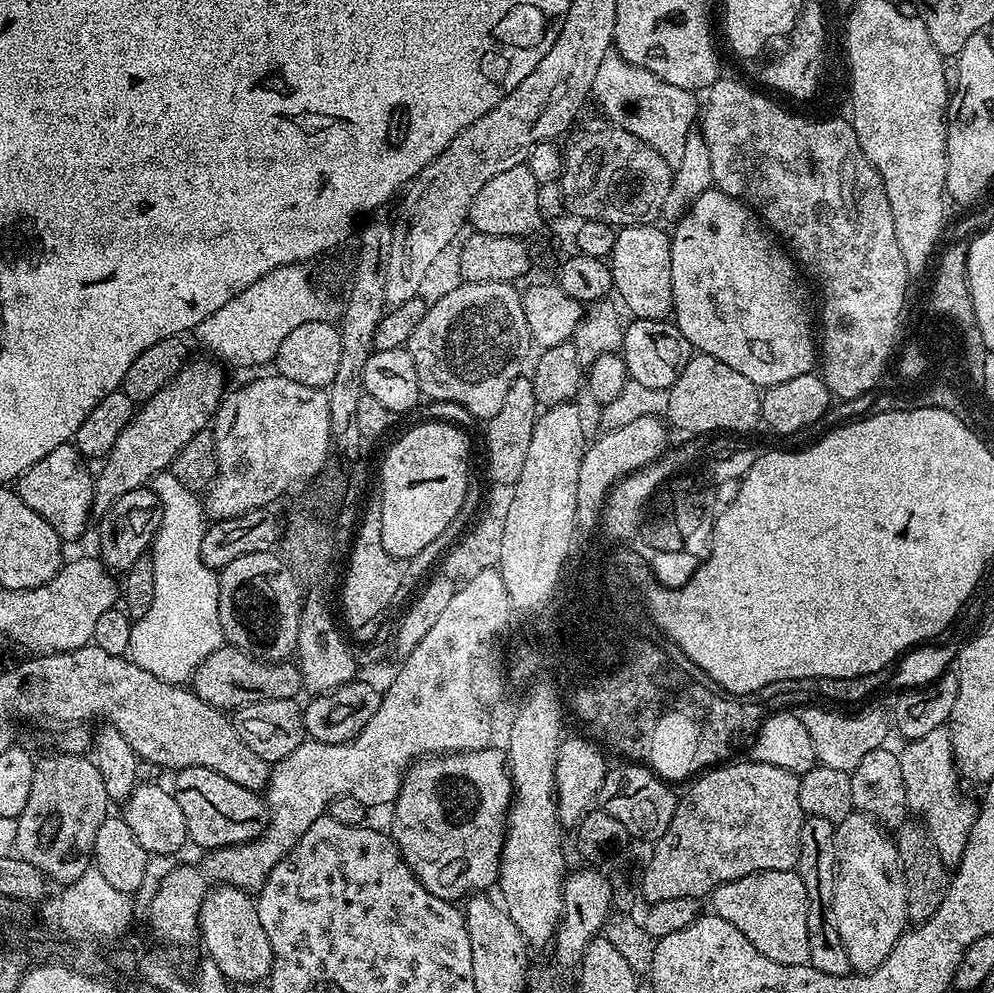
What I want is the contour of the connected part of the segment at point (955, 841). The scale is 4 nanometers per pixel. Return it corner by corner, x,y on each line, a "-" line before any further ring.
947,727
938,730
930,730
923,738
909,740
903,745
904,749
899,749
898,755
902,766
902,782
906,786
906,798
908,799
909,809
918,815
919,823
923,824
928,831
928,837
934,842
934,850
938,850
938,858
949,866
959,864
962,854
966,850
966,842
970,830
976,821
978,811
975,803
971,804
968,800
960,800
960,792
956,787
962,784
961,777
956,771
956,758
952,749
952,736
948,733

